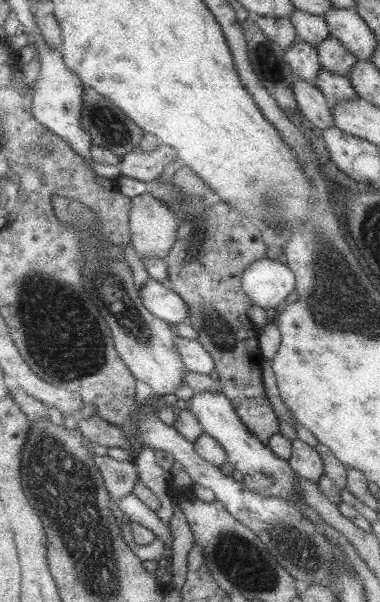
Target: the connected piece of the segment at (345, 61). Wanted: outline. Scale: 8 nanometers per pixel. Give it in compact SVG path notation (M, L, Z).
M332 36L325 37L314 48L321 67L339 75L347 76L348 69L356 60L356 57Z

